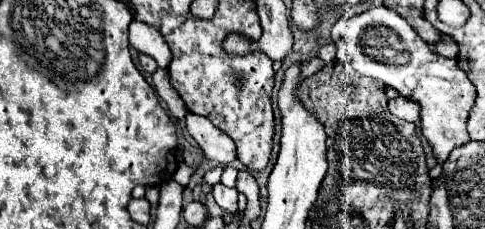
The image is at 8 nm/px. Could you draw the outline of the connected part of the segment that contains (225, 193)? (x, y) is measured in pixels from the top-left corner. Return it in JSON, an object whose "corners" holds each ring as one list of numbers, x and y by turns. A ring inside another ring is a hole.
{"corners":[[217,183,213,187,213,197,221,209,225,209,229,213,237,213,237,189]]}

